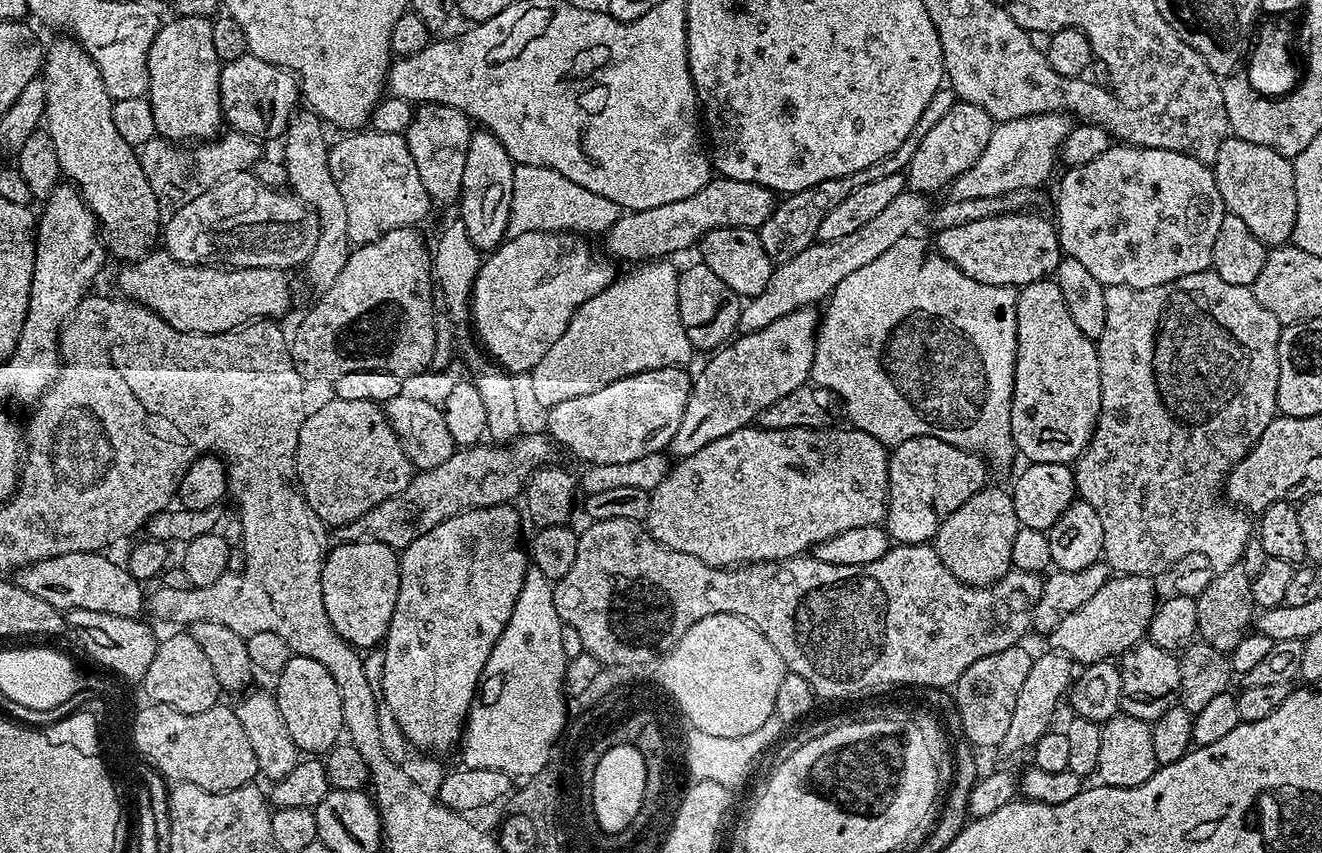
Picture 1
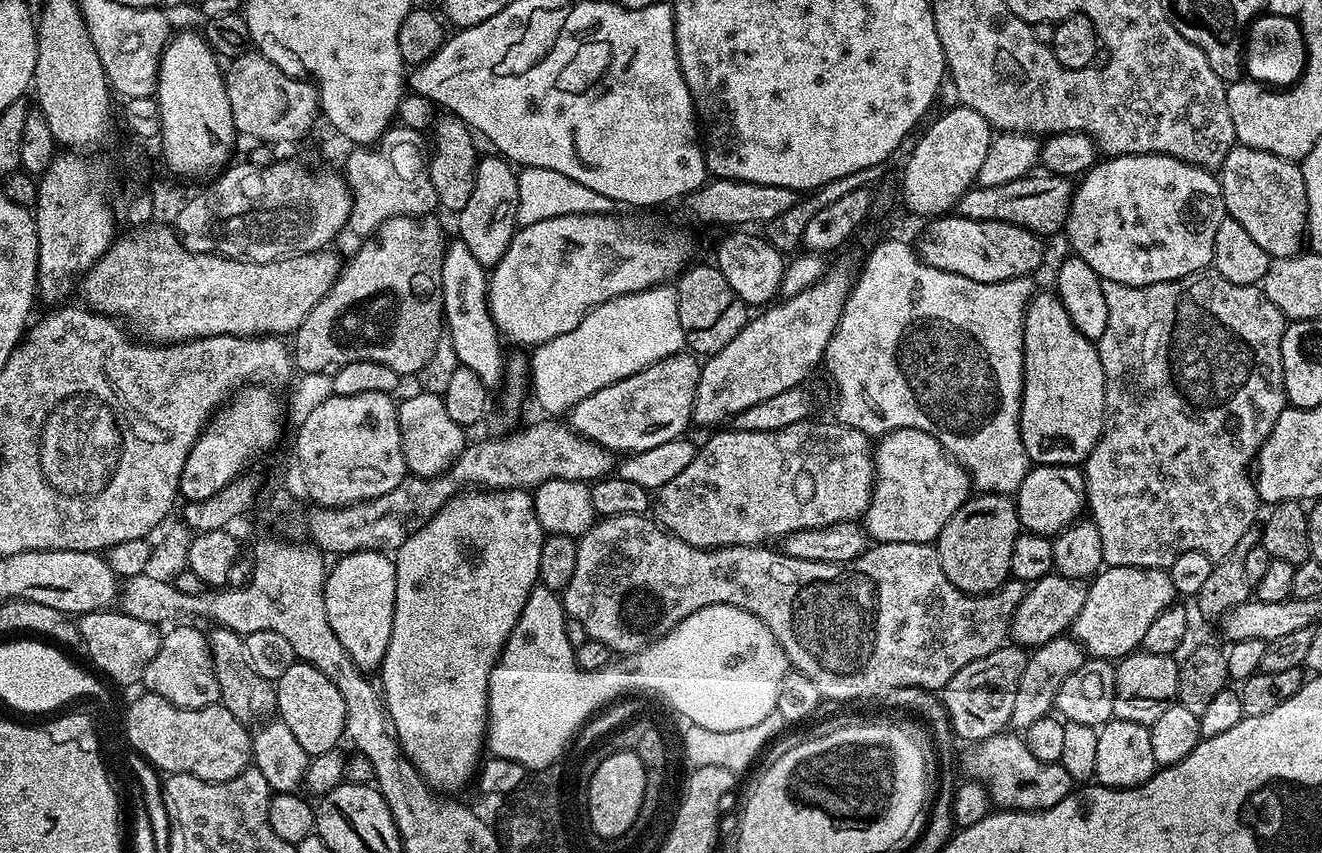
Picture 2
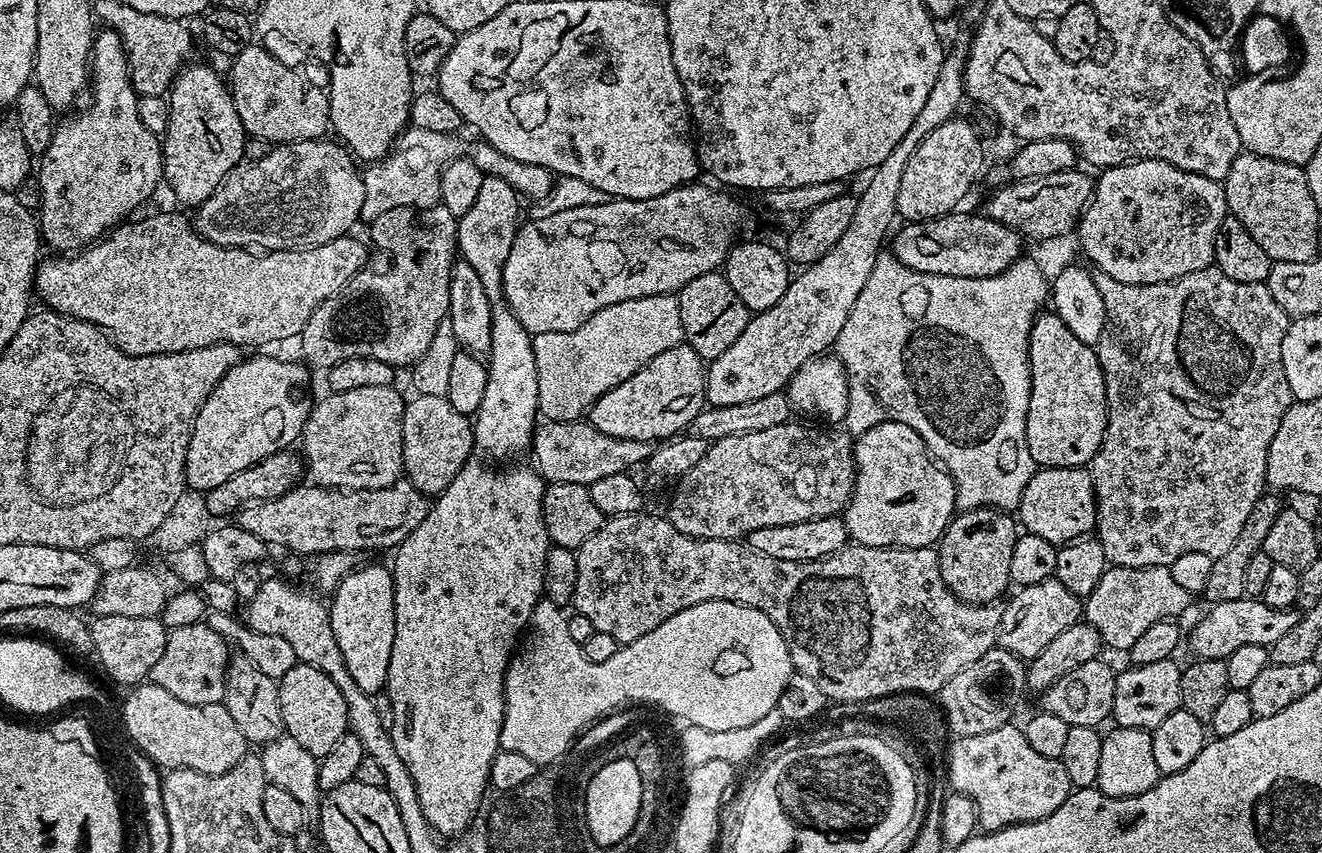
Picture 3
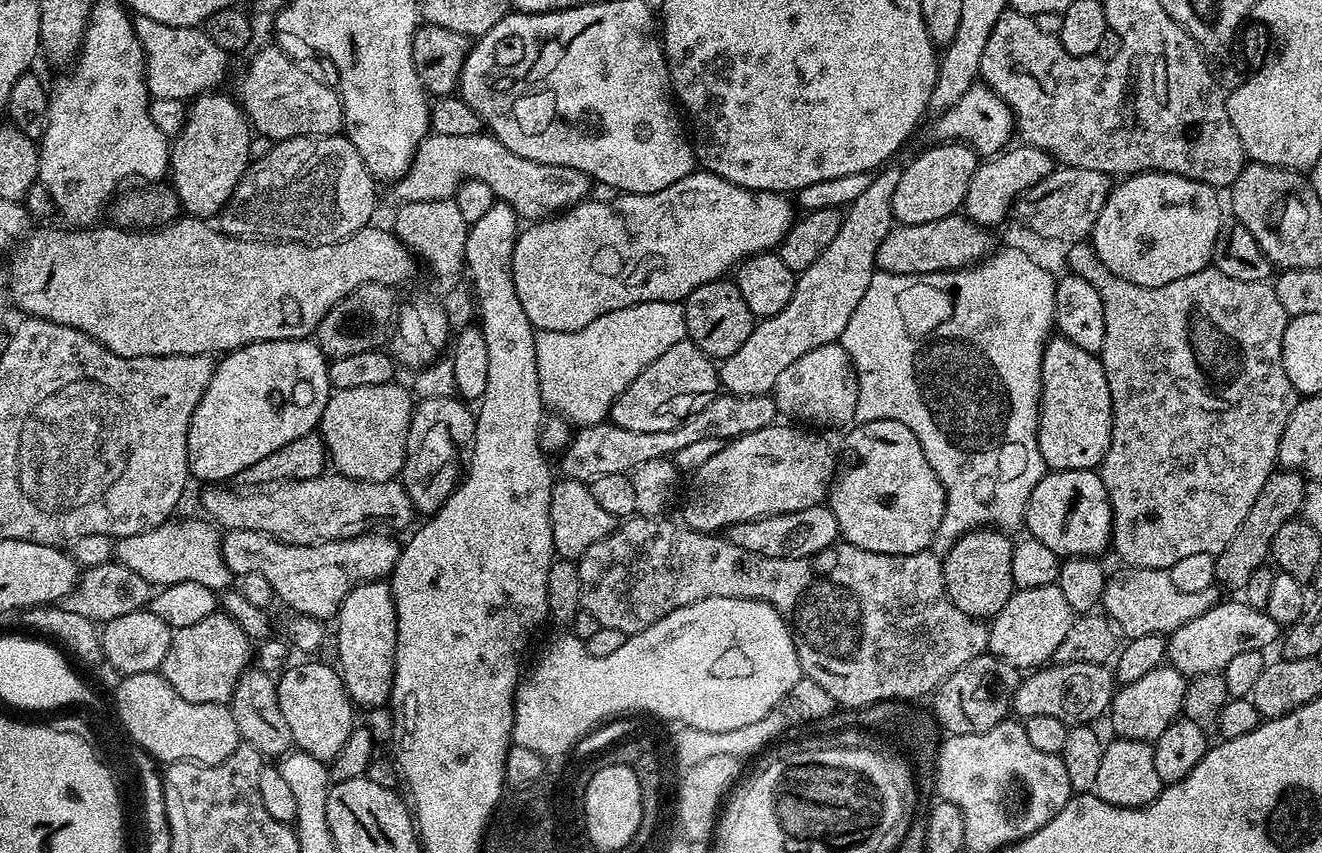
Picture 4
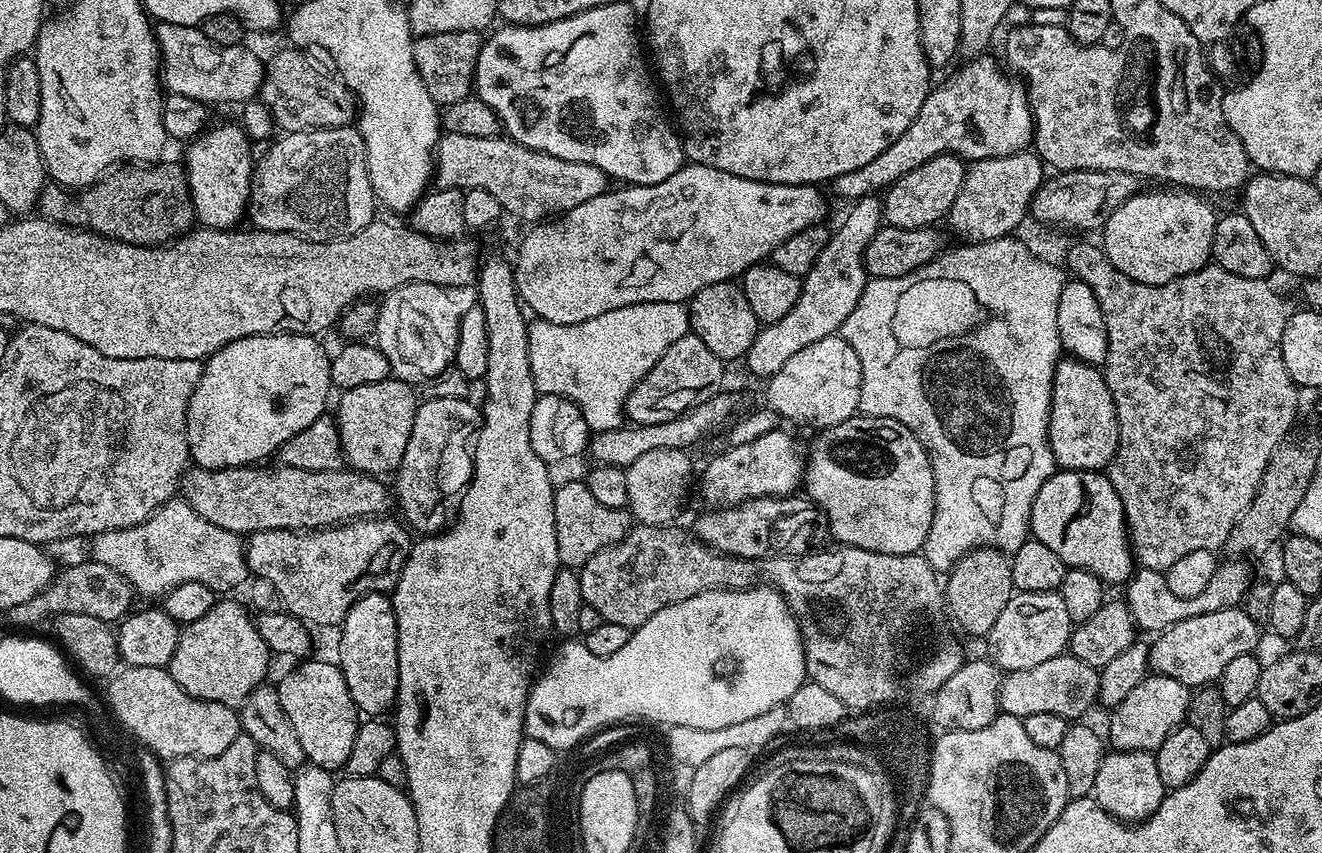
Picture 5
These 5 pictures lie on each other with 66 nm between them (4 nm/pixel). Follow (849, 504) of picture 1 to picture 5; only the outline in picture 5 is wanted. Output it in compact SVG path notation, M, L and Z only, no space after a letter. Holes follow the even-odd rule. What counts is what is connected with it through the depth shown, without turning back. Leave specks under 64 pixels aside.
M777 430L770 434L762 434L754 442L746 442L743 446L724 448L704 468L704 477L699 477L698 488L704 495L705 505L712 508L731 508L733 504L741 504L763 496L790 496L801 487L806 471L805 453L800 453L796 440L788 432Z

